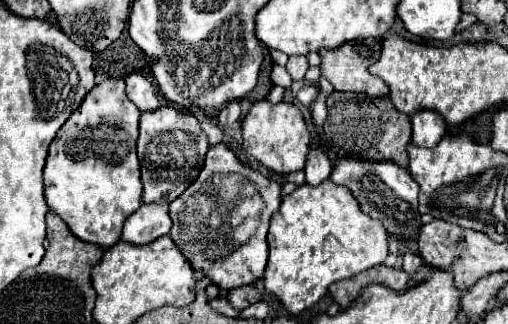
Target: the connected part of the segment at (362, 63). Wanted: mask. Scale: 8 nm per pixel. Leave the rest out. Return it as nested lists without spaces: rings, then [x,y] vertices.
[[[368,37],[368,39],[354,39],[346,45],[340,45],[338,49],[322,49],[320,57],[322,57],[322,75],[334,85],[336,91],[351,91],[356,93],[366,93],[370,97],[382,97],[388,95],[388,87],[380,77],[372,75],[368,71],[368,67],[372,63],[378,61],[380,57],[380,49],[382,49],[382,39],[378,37]]]

